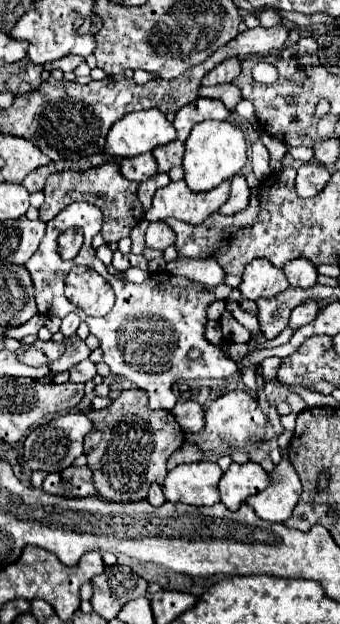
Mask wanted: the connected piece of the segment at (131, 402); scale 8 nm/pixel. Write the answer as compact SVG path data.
M121 389L119 395L111 401L105 409L91 409L87 417L93 421L93 429L87 435L85 443L85 455L87 465L93 471L93 483L103 499L109 499L113 503L133 503L147 499L147 489L151 483L163 483L167 469L165 463L169 455L179 449L185 443L185 433L175 421L175 415L171 411L153 411L147 405L147 393L143 389Z

